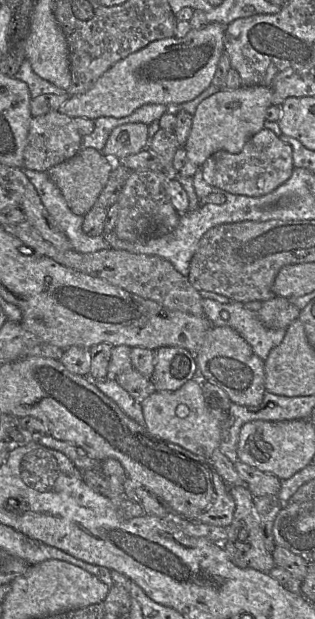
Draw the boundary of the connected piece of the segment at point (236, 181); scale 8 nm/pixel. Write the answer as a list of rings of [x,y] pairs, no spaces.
[[[263,128],[246,142],[239,153],[217,151],[200,168],[203,179],[211,186],[233,194],[260,197],[273,192],[290,178],[295,168],[292,154],[289,144],[282,142],[270,129]]]

